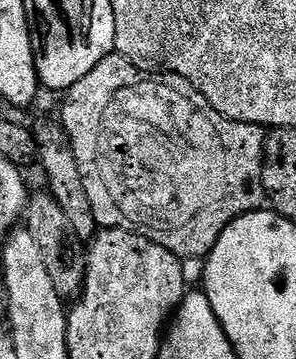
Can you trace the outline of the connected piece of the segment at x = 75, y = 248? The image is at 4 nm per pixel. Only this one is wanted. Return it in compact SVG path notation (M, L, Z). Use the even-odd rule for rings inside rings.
M49 190L34 191L24 216L25 230L32 233L36 245L40 245L40 253L44 257L44 266L52 277L52 285L56 285L56 293L60 293L63 300L74 301L82 293L82 286L86 284L87 244L80 237L76 237L76 229L72 229L64 209L50 194Z

